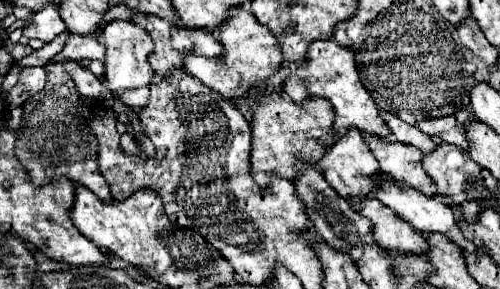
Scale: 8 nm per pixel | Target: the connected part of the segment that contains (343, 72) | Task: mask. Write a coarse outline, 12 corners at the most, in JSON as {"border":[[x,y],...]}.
{"border":[[314,40],[284,80],[302,102],[324,96],[334,132],[390,130],[358,80],[354,52]]}

